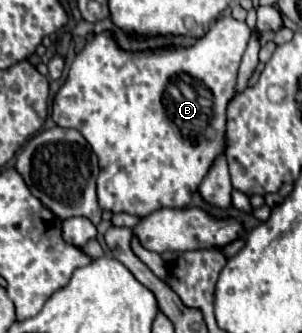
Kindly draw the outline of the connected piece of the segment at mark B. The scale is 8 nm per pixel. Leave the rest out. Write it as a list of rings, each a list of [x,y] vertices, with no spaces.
[[[219,17],[209,33],[189,49],[157,49],[133,55],[121,51],[109,33],[95,35],[85,45],[55,97],[53,119],[59,127],[77,129],[97,153],[101,167],[97,177],[101,209],[147,217],[163,207],[183,209],[191,203],[211,163],[225,151],[225,109],[235,97],[235,75],[249,37],[251,29],[245,21]]]

